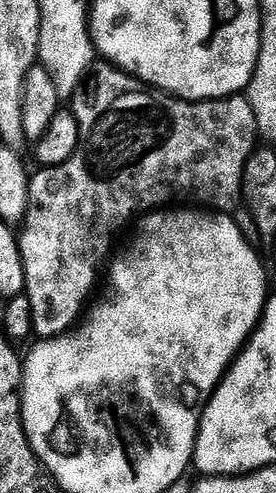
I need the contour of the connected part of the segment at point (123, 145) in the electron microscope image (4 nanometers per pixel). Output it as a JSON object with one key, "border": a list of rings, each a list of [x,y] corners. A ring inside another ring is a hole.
{"border":[[[105,60],[91,62],[90,67],[86,70],[86,75],[78,82],[78,87],[74,89],[72,99],[72,113],[78,125],[78,147],[76,152],[64,164],[39,169],[37,171],[39,174],[35,173],[31,177],[26,217],[20,223],[22,234],[20,232],[17,235],[18,250],[22,253],[24,276],[26,277],[24,295],[31,302],[33,333],[42,340],[63,333],[79,317],[84,308],[82,301],[94,290],[94,281],[98,278],[98,265],[101,264],[102,257],[110,250],[110,237],[130,217],[133,219],[143,212],[153,212],[159,208],[174,208],[179,204],[185,204],[190,208],[205,208],[210,212],[234,212],[237,206],[239,209],[242,202],[244,168],[256,149],[254,141],[259,141],[260,138],[256,116],[252,112],[249,97],[235,96],[233,98],[216,98],[209,102],[190,102],[186,98],[175,98],[173,94],[167,94],[164,90],[156,90],[153,86],[147,86],[145,82],[134,77],[134,75],[119,70],[113,62]]]}

